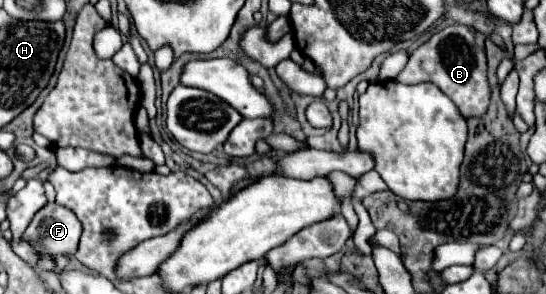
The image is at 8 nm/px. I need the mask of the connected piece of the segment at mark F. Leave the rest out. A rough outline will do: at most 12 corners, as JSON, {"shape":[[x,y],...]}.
{"shape":[[59,204],[43,206],[25,240],[41,254],[73,256],[81,222]]}

